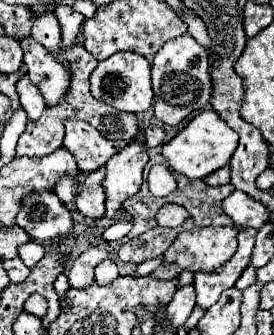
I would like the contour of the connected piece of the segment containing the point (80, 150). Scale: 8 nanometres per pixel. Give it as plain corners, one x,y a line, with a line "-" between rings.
64,121
64,127
66,127
66,135
62,147
74,155
78,169
84,173
96,171
120,147
126,145
126,141
104,139
100,131
86,121

